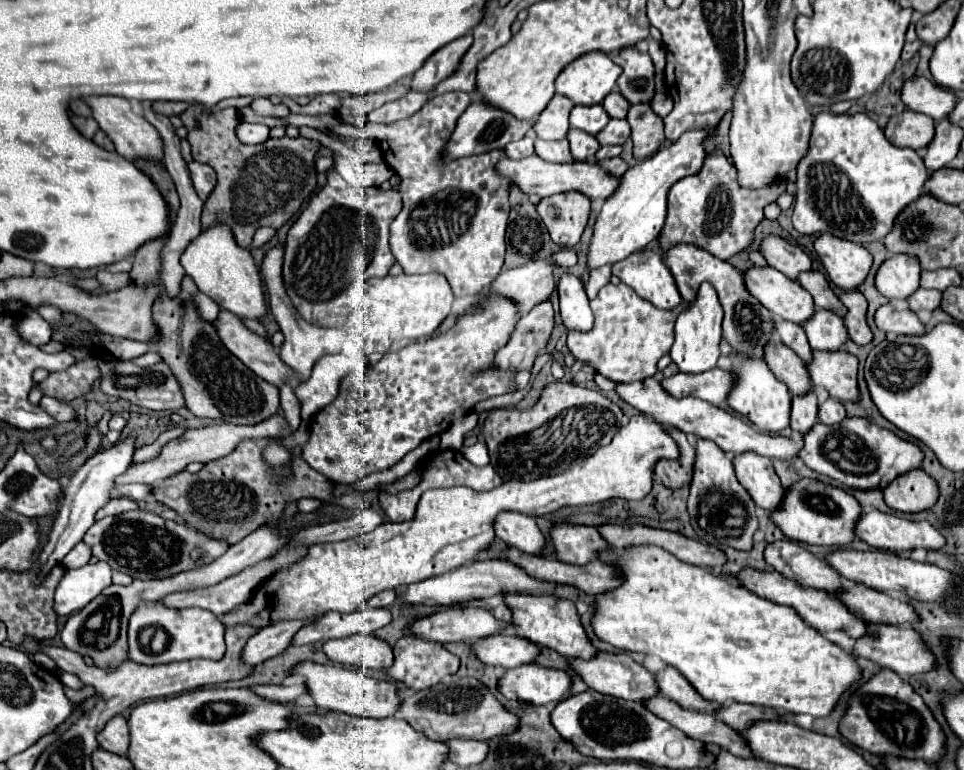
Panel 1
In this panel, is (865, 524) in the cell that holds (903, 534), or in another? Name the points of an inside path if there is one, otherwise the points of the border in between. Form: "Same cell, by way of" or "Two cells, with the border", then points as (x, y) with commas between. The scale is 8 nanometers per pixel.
Same cell, by way of (888, 531)

